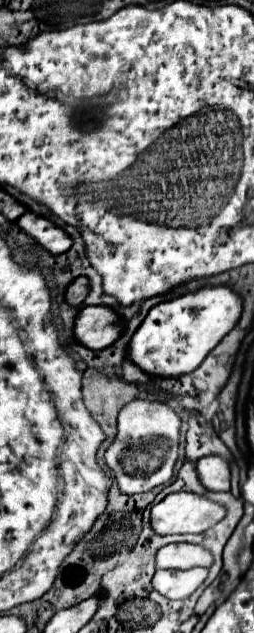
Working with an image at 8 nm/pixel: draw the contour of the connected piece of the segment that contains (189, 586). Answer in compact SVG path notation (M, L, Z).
M191 568L191 570L157 570L153 574L153 588L169 600L189 598L201 582L207 578L207 568Z

